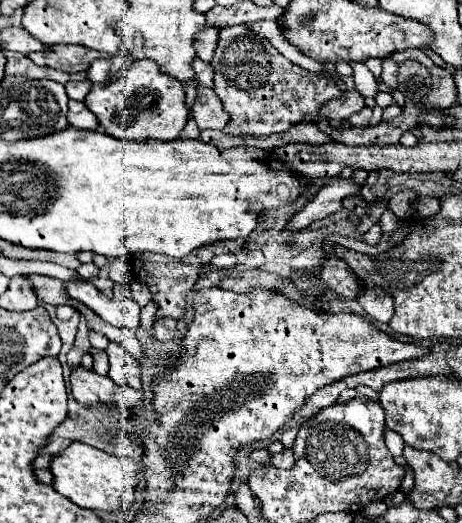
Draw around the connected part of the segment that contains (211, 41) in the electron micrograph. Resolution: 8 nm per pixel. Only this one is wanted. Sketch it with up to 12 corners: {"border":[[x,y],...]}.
{"border":[[207,27],[197,35],[195,51],[201,61],[213,61],[219,29]]}

